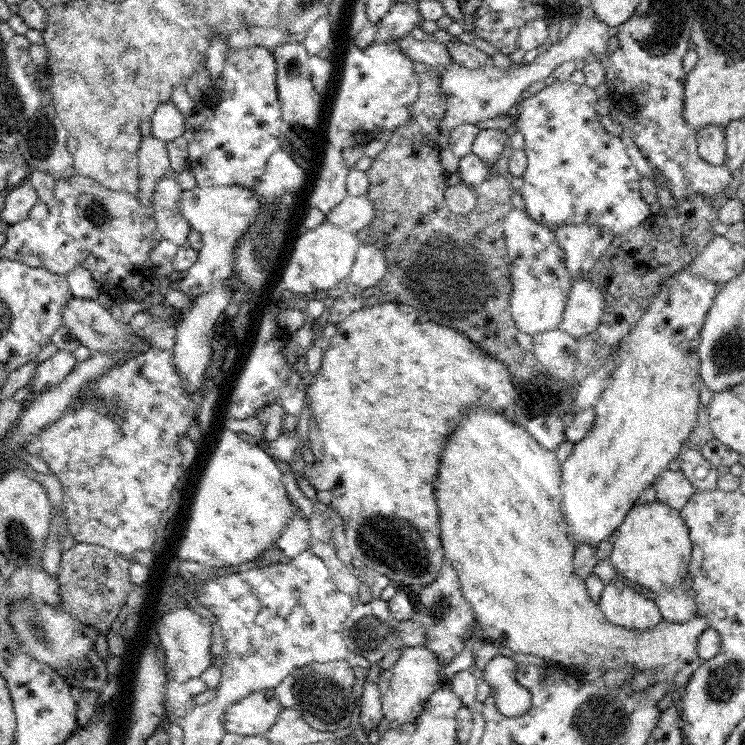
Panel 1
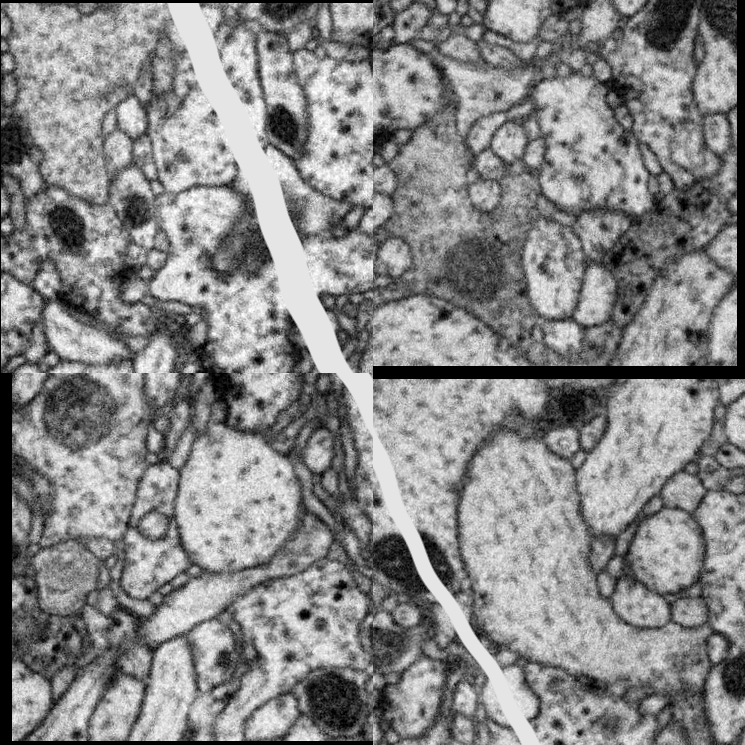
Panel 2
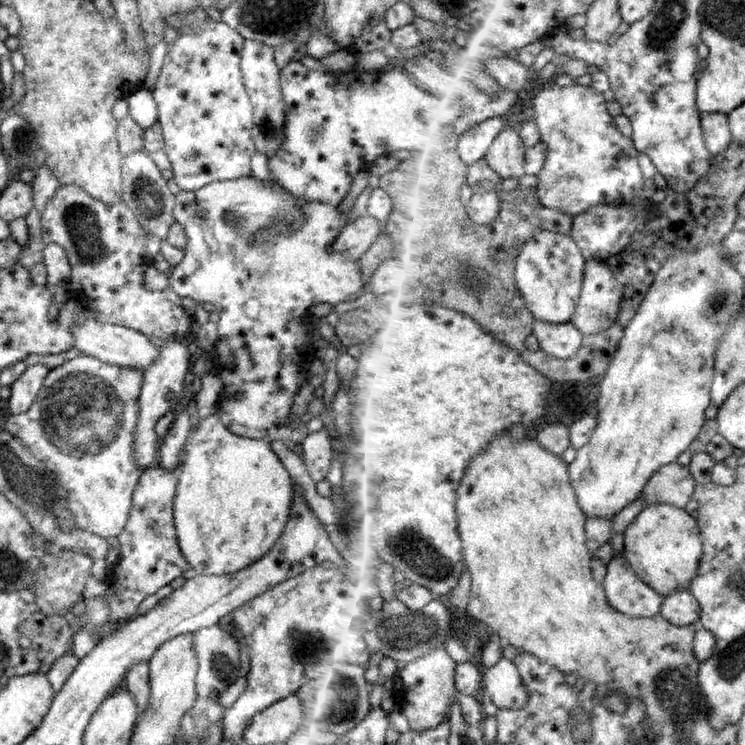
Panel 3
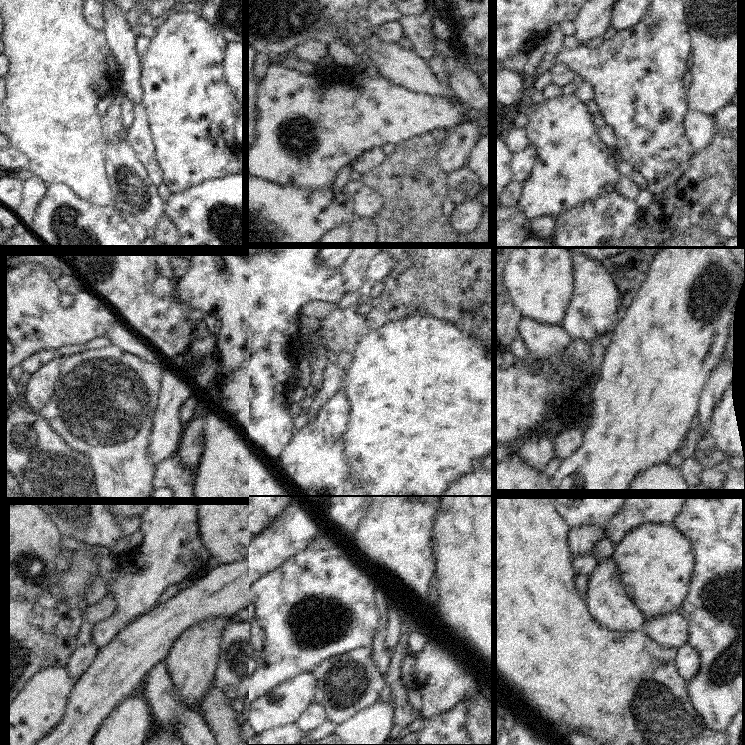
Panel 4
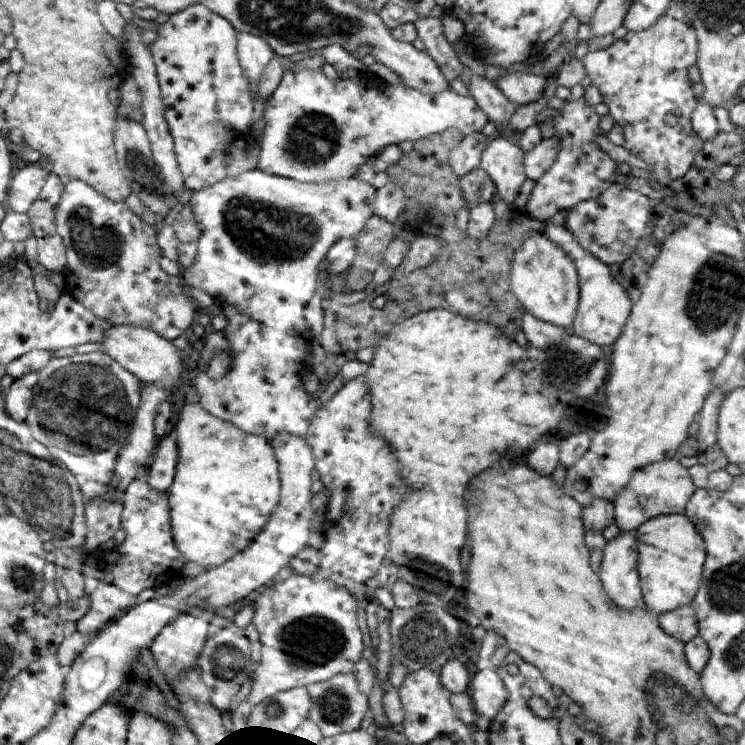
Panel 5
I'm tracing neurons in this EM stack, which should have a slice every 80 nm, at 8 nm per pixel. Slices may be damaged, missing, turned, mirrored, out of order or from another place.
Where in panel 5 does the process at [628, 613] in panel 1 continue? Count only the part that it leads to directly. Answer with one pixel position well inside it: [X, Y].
[619, 573]

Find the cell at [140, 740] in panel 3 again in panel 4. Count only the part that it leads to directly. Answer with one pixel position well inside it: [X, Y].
[193, 660]

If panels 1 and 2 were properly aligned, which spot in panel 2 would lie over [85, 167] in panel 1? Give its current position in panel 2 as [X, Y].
[54, 172]

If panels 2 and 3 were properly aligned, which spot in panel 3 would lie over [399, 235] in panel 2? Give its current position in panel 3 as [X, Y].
[396, 256]

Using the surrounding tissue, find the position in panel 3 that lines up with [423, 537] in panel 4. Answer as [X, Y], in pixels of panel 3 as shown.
[450, 512]

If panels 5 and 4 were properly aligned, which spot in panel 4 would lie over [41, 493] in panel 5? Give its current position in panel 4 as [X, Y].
[61, 487]

